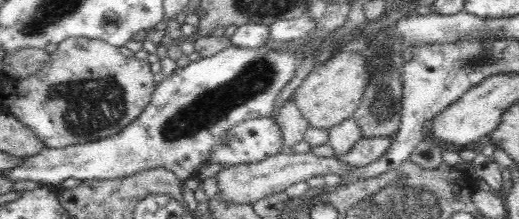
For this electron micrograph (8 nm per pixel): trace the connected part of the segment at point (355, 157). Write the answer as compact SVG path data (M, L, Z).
M391 137L361 138L352 146L352 150L348 154L338 156L338 159L342 159L350 167L360 168L382 158L384 153L388 152L388 148L392 146L392 142Z

